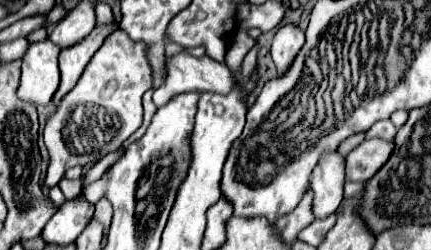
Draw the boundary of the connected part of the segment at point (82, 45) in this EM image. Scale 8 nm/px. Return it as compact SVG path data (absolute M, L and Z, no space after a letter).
M97 26L87 38L83 38L79 44L71 46L71 48L65 48L61 50L59 54L59 70L61 70L61 84L59 84L59 90L55 92L53 96L53 104L57 106L63 96L73 90L73 86L77 84L77 80L81 78L85 66L89 64L91 56L99 50L99 46L103 44L103 40L113 32L115 28L107 26L107 28L101 28Z

